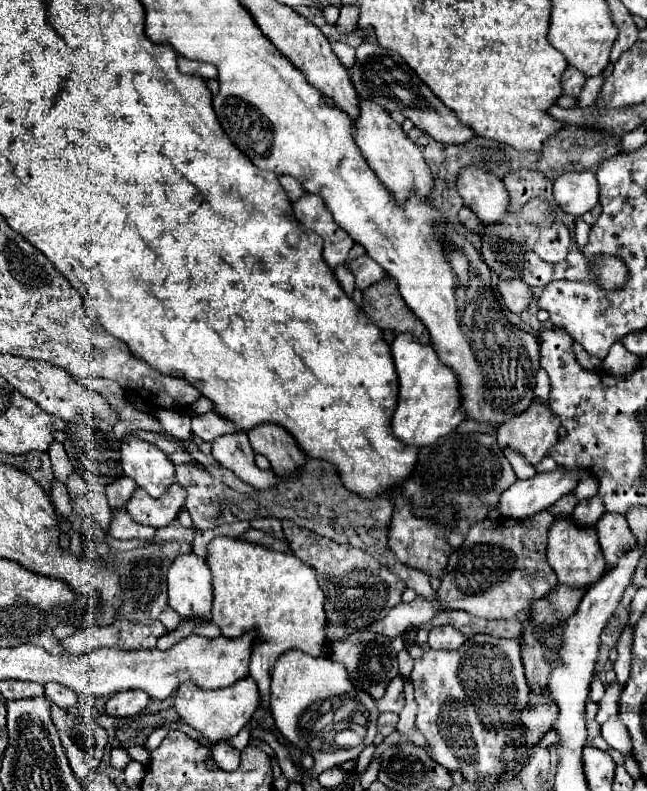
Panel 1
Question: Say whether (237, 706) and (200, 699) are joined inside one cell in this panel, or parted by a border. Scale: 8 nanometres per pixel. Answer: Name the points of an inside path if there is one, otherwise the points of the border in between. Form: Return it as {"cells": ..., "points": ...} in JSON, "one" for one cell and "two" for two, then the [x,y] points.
{"cells":"one","points":[[219,701]]}

